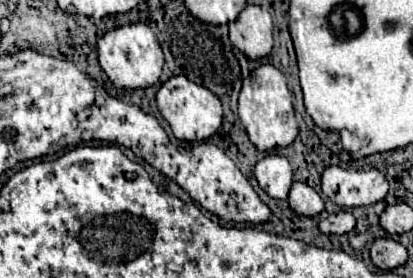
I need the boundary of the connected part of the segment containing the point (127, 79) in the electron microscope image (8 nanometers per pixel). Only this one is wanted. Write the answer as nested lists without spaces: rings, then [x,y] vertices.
[[[134,23],[126,27],[118,27],[108,31],[98,41],[98,61],[108,79],[118,89],[148,89],[158,83],[164,67],[164,53],[162,47],[152,33],[152,29],[144,23]]]

